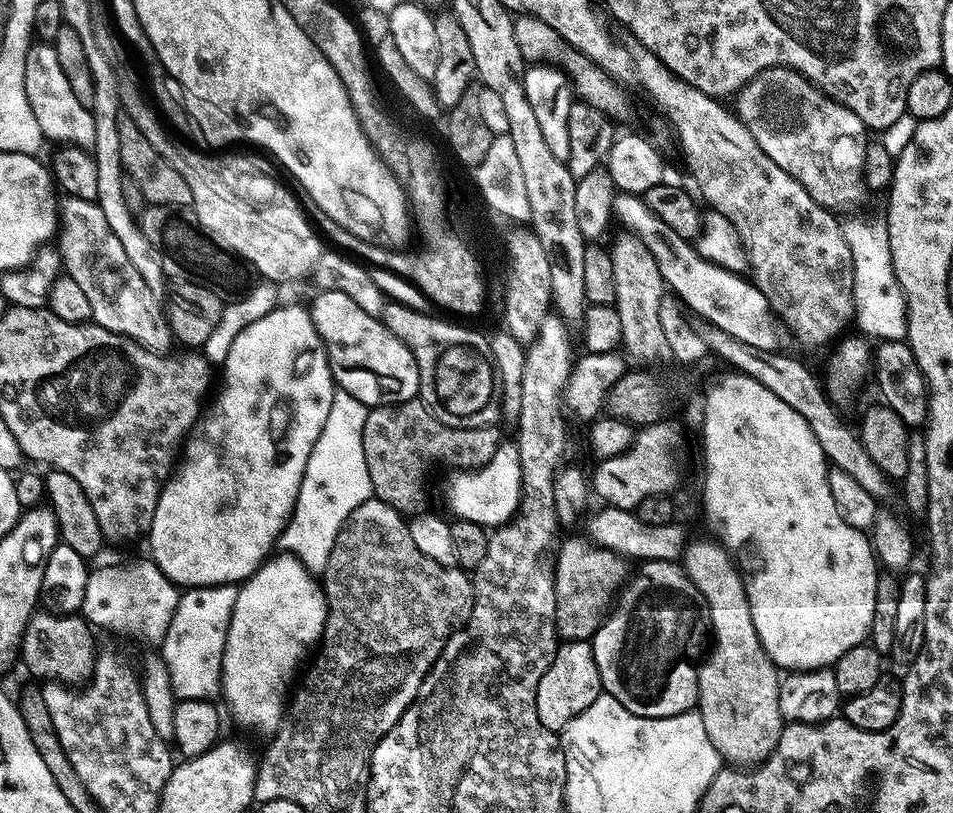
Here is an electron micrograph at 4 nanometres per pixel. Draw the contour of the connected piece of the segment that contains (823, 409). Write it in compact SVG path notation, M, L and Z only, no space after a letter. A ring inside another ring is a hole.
M707 322L701 323L698 331L708 347L709 353L721 356L732 367L729 369L762 382L762 386L766 386L766 390L778 394L778 398L782 398L782 402L786 402L786 406L790 406L790 410L794 410L798 414L802 414L802 418L806 418L806 426L810 426L818 446L822 446L825 460L833 467L850 474L862 486L862 490L866 490L874 497L883 497L882 495L888 490L888 480L884 477L887 476L885 469L876 464L874 458L870 458L866 446L860 441L853 425L851 428L850 425L844 424L837 406L829 400L825 385L819 379L816 381L815 374L802 361L795 360L792 356L780 356L779 351L761 354L755 348L747 348L742 342L738 342L738 338L726 334L726 330L718 330L718 326Z

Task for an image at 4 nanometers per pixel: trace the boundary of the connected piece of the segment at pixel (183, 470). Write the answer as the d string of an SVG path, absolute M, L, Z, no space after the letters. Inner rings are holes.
M281 303L265 317L248 326L230 346L230 352L222 363L224 369L224 389L216 396L212 405L207 405L206 411L192 427L190 435L182 448L182 463L175 469L174 475L165 483L160 492L158 506L154 510L152 531L147 533L146 540L152 543L151 559L178 586L190 588L215 588L218 584L239 585L253 576L260 565L269 559L274 545L279 541L280 534L292 517L292 511L298 498L298 490L302 486L302 478L306 474L306 462L310 462L310 454L314 450L314 442L318 442L318 434L322 434L322 426L326 426L326 417L330 415L330 402L334 402L337 385L332 378L332 367L328 364L328 350L320 339L318 330L312 321L312 313L300 304Z

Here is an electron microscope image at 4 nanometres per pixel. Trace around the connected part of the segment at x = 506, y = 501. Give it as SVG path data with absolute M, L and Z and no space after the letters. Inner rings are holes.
M504 440L484 467L455 473L448 490L448 502L455 517L497 528L511 519L520 503L521 460L515 441Z

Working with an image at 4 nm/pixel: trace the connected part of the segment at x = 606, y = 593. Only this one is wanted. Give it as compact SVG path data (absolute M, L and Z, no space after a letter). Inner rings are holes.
M568 540L565 544L563 541L556 554L556 630L564 640L591 641L592 635L600 629L600 621L611 609L620 589L630 576L630 568L628 572L624 565L624 556L608 548L590 546L589 541L584 540Z

